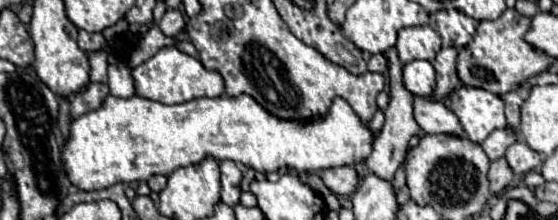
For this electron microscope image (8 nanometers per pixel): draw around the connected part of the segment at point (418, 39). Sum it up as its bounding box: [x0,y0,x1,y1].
[395,24,441,64]

